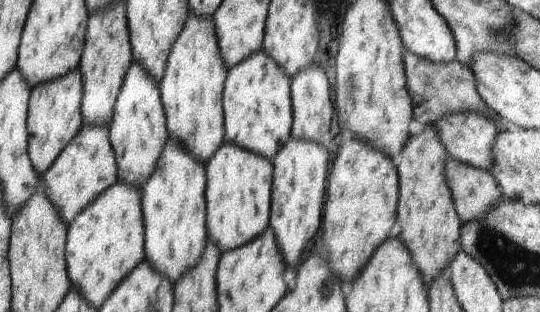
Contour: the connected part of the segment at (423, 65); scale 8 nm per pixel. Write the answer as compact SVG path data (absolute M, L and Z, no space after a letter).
M402 49L401 59L405 87L411 98L411 116L416 122L428 125L445 114L458 111L480 111L493 120L497 131L505 129L507 124L480 100L480 95L475 89L475 78L468 67L456 59L447 63L433 63L419 56L414 56L408 49Z

